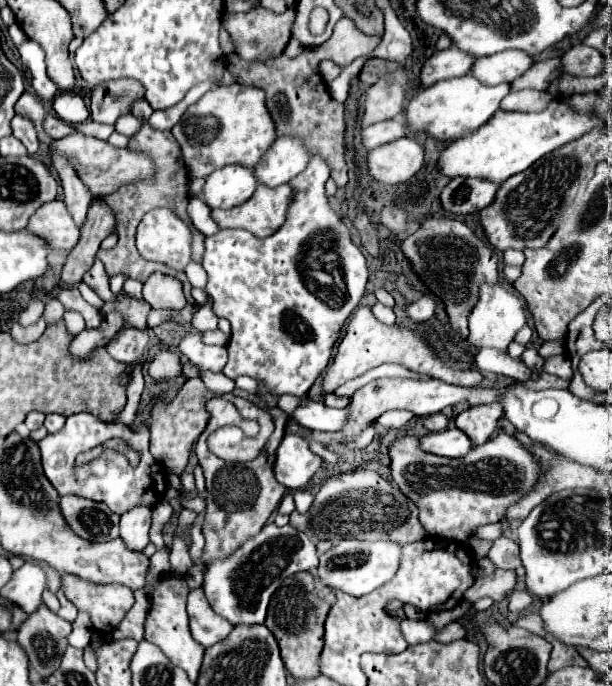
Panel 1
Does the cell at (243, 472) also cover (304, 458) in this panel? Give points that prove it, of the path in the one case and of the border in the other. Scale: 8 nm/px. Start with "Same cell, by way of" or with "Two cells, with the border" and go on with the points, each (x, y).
Two cells, with the border (285, 433), (276, 451), (274, 477), (288, 491)

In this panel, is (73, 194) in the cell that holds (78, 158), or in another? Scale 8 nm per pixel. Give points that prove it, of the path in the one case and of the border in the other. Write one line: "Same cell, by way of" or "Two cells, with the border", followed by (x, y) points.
Two cells, with the border (51, 154), (58, 152), (65, 156), (68, 163), (74, 168), (75, 174), (91, 193), (93, 200)

